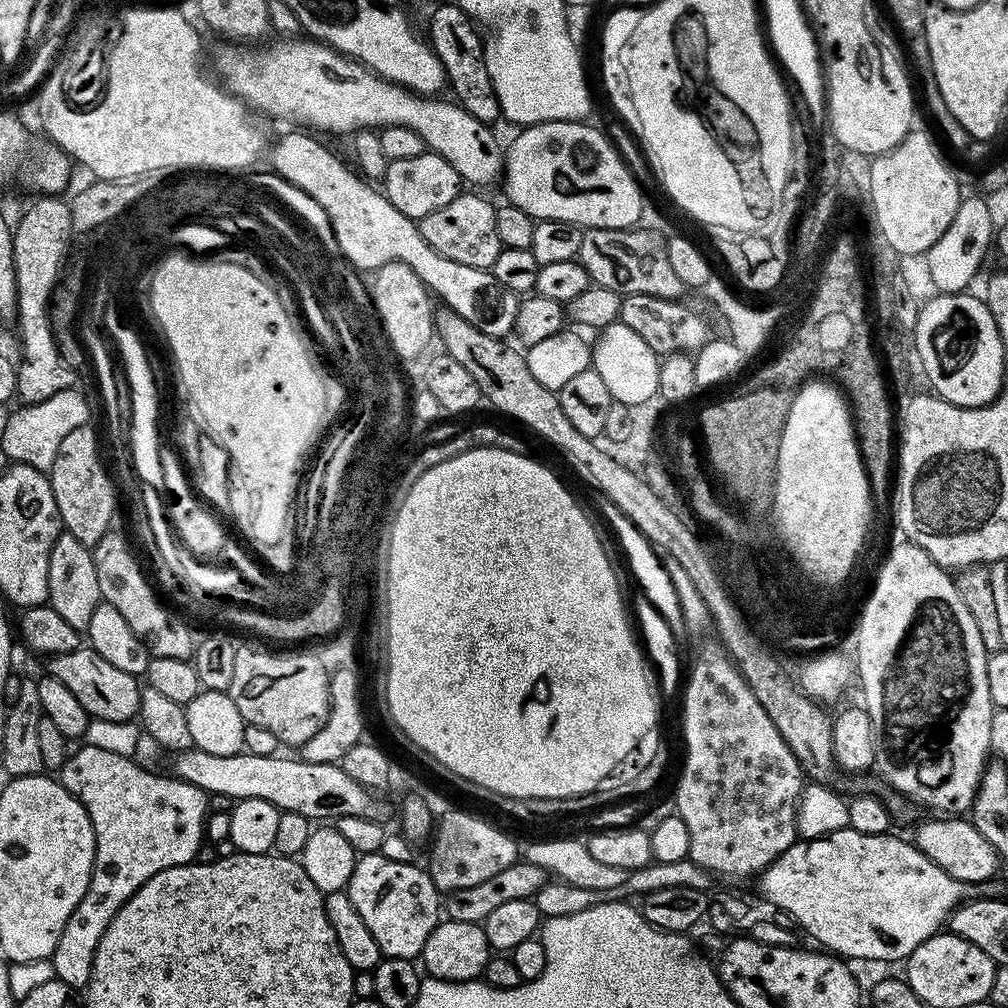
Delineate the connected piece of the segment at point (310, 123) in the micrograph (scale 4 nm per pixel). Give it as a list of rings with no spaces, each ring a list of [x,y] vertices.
[[[283,37],[276,38],[276,41],[270,43],[264,51],[254,50],[252,52],[248,50],[238,50],[232,54],[224,55],[220,60],[220,70],[223,76],[227,79],[225,85],[228,90],[232,92],[233,95],[237,95],[243,100],[248,106],[263,115],[270,115],[276,118],[291,118],[292,121],[298,122],[301,127],[304,128],[316,128],[324,132],[336,132],[338,134],[342,132],[348,132],[348,134],[353,133],[356,129],[375,129],[383,126],[390,125],[402,125],[406,126],[407,129],[414,130],[420,138],[422,138],[425,147],[431,152],[437,152],[439,156],[442,156],[446,162],[450,162],[450,166],[454,167],[454,170],[458,172],[461,179],[465,183],[480,184],[482,186],[492,183],[495,179],[496,181],[503,175],[504,168],[504,148],[503,145],[499,144],[494,131],[489,125],[484,124],[474,118],[473,115],[466,114],[466,112],[458,104],[453,101],[444,102],[440,99],[442,98],[431,98],[423,97],[421,95],[416,95],[415,93],[409,92],[406,88],[401,88],[397,84],[392,84],[388,81],[381,79],[376,76],[375,73],[368,71],[364,65],[357,63],[351,57],[343,56],[336,49],[329,47],[327,44],[322,44],[320,41],[315,41],[311,38],[293,38],[293,37]]]

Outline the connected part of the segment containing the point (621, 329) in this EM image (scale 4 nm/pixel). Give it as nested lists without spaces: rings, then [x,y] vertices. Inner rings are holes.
[[[616,321],[601,329],[599,343],[593,345],[592,367],[602,376],[613,400],[634,408],[659,391],[660,358],[634,330]]]

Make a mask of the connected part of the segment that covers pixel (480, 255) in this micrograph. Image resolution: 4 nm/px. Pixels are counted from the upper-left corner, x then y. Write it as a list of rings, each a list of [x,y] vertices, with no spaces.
[[[472,190],[461,191],[454,202],[439,207],[432,214],[426,214],[418,222],[422,238],[442,258],[450,258],[450,262],[462,262],[462,266],[492,269],[494,258],[498,258],[502,247],[498,238],[498,230],[494,223],[497,205],[491,204],[484,196],[475,196]]]

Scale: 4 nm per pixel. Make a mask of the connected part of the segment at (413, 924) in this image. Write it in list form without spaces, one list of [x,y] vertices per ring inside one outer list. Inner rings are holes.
[[[364,854],[357,859],[352,877],[349,878],[346,891],[350,902],[354,902],[354,910],[358,910],[362,922],[366,922],[366,930],[374,934],[374,942],[378,942],[381,957],[393,956],[415,961],[423,953],[426,938],[430,938],[442,919],[442,893],[427,871],[423,867],[416,867],[415,863],[390,862],[390,858],[379,854]]]

